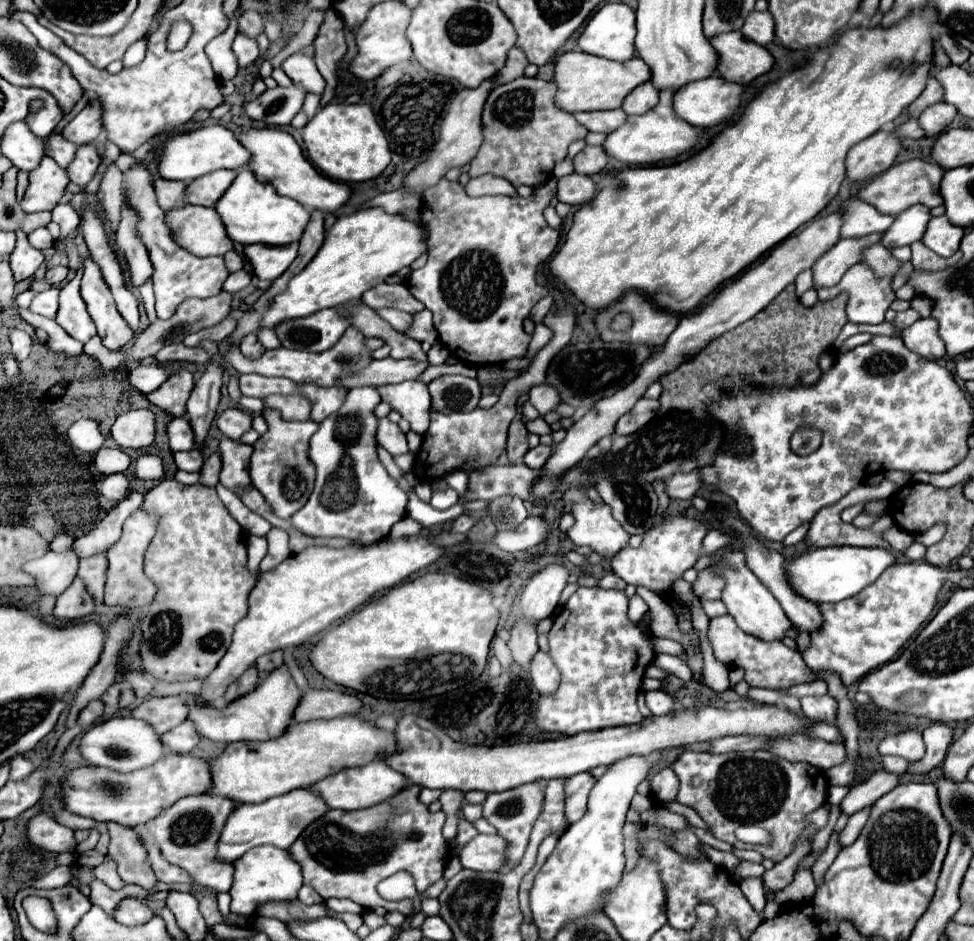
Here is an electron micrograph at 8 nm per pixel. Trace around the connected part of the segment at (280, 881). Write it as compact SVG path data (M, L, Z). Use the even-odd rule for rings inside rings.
M271 844L253 848L251 852L243 854L233 864L235 864L235 876L233 876L233 886L231 886L229 894L233 898L231 912L235 912L235 914L255 916L255 908L259 904L275 902L275 900L293 900L293 898L297 898L297 892L303 884L299 862L293 860L291 852L271 846Z

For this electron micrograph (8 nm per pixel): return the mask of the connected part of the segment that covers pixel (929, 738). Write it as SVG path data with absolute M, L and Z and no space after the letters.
M931 724L929 728L923 730L923 742L927 746L923 760L911 764L907 772L925 774L925 772L933 770L935 766L939 766L945 760L947 748L951 744L951 728L945 724Z

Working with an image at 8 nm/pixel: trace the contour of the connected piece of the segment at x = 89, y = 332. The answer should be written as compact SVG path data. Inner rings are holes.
M83 270L77 272L77 276L65 284L61 288L59 294L59 312L57 312L57 324L75 340L79 342L87 342L97 330L95 330L95 322L89 316L85 302L79 294L79 282L81 282L81 274Z

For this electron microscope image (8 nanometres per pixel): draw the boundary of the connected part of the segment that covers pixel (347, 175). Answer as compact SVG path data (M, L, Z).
M327 104L301 130L311 162L329 178L363 182L377 178L391 162L389 142L377 124L371 104Z

